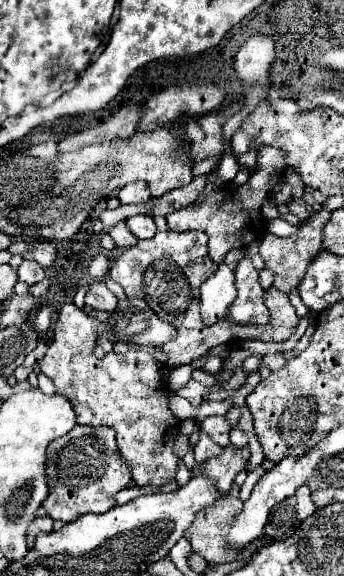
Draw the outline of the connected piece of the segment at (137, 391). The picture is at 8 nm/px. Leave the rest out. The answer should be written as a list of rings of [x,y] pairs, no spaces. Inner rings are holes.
[[[63,304],[53,326],[55,338],[39,364],[41,372],[51,378],[57,392],[73,404],[77,424],[107,426],[117,432],[119,454],[133,472],[129,486],[165,486],[175,480],[179,466],[175,454],[179,420],[175,420],[169,410],[167,378],[161,364],[147,350],[129,350],[125,354],[109,352],[101,360],[95,358],[97,324],[97,318],[85,316],[75,304]]]

